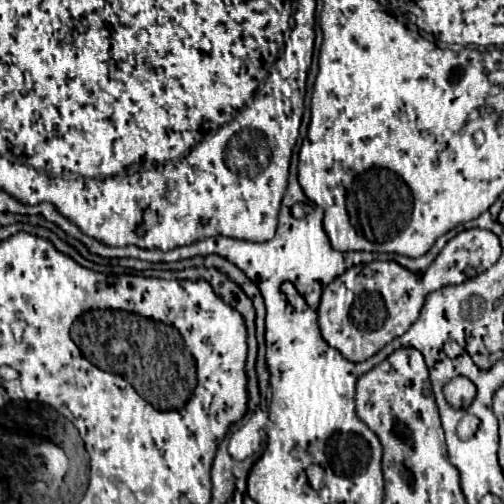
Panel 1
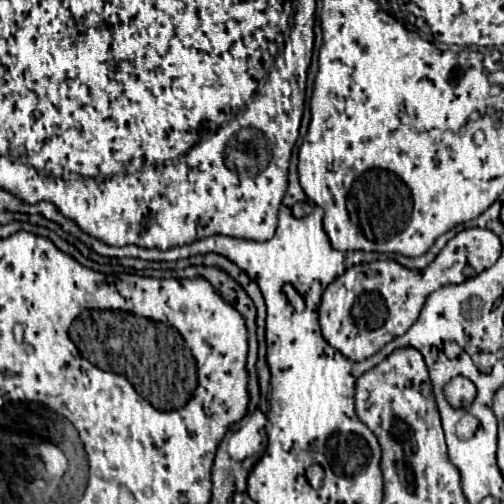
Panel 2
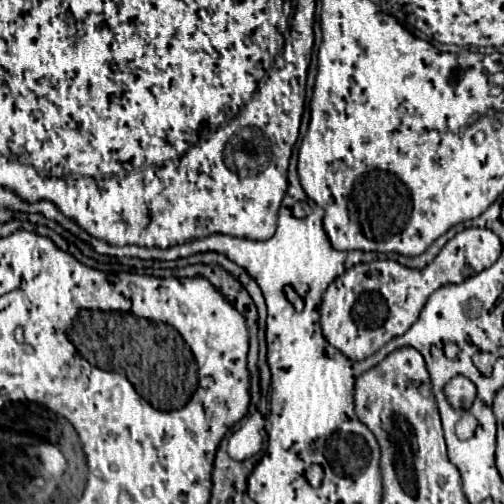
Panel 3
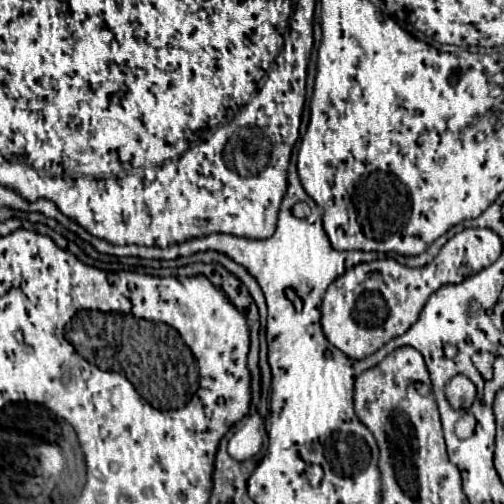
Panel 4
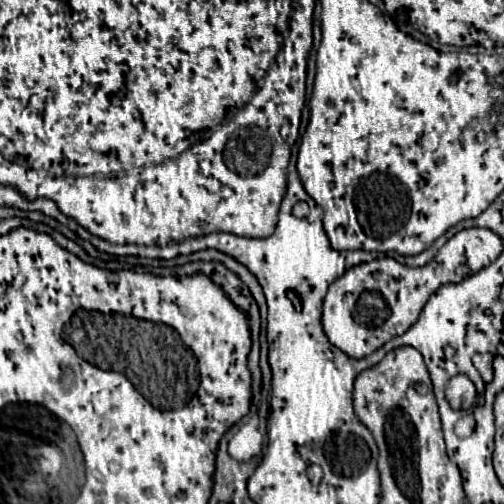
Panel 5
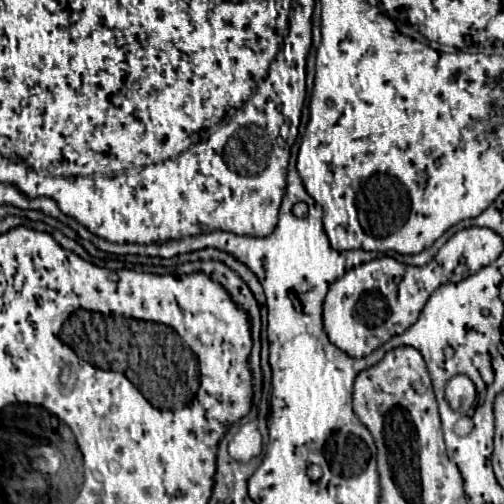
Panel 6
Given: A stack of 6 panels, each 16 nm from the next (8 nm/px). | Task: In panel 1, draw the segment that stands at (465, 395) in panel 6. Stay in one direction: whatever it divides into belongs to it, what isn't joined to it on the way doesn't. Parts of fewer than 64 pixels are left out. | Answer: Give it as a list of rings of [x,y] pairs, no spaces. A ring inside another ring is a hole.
[[[456,376],[444,386],[444,396],[454,408],[468,408],[476,396],[476,386],[468,378]]]

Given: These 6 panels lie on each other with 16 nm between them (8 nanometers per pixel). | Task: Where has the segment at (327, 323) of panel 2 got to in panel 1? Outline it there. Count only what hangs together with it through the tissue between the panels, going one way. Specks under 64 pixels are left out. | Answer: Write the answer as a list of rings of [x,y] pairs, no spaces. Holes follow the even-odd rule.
[[[470,228],[456,234],[422,274],[412,272],[394,260],[352,266],[332,280],[322,294],[318,308],[322,336],[350,362],[364,362],[416,322],[424,298],[430,292],[448,284],[462,284],[470,276],[482,274],[500,258],[500,252],[500,240],[494,232]]]

